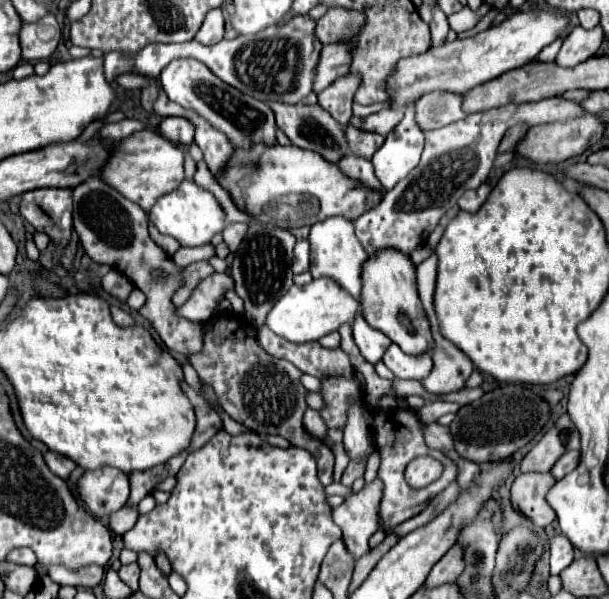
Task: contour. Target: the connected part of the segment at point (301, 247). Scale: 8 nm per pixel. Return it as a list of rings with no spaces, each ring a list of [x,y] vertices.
[[[298,240],[294,246],[294,260],[292,260],[292,270],[294,274],[306,272],[310,268],[310,244],[306,240]]]

